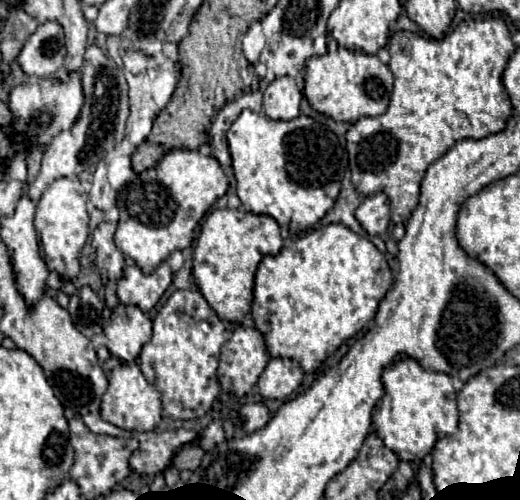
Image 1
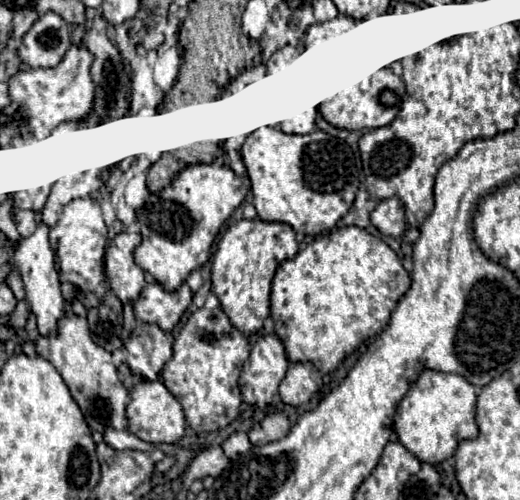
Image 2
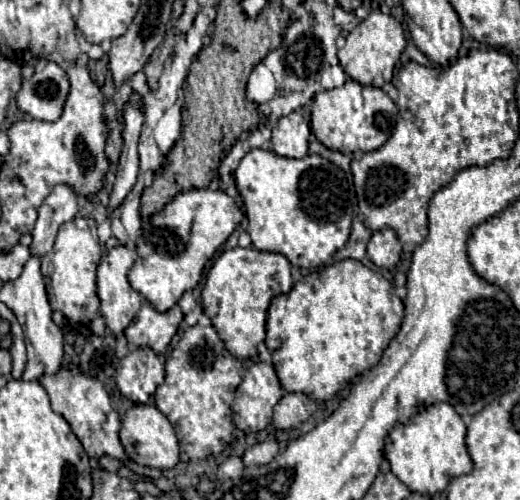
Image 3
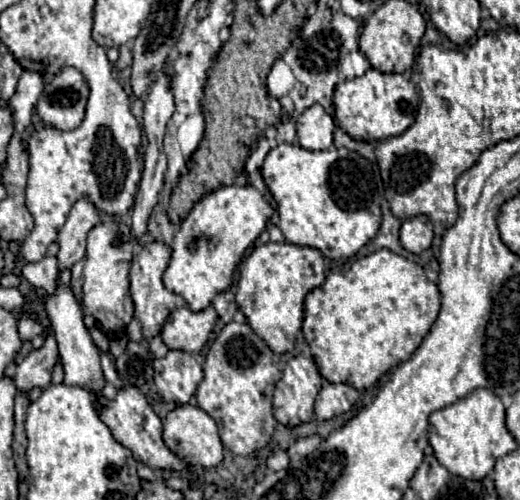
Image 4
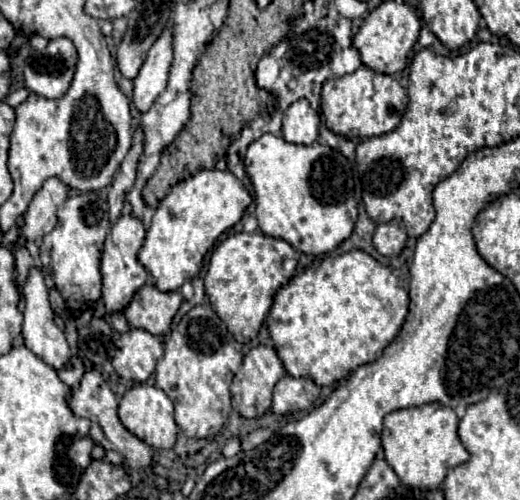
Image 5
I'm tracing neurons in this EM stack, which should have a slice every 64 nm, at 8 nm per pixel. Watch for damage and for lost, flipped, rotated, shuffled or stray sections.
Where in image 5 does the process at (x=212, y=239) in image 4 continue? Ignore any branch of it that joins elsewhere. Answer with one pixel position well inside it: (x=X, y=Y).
(x=195, y=213)

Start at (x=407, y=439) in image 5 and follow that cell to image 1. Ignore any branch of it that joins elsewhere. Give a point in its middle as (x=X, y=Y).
(x=420, y=407)

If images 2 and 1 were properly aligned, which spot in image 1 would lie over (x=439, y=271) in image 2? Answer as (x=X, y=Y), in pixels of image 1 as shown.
(x=421, y=265)

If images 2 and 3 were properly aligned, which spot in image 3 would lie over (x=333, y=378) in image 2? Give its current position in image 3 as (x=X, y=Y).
(x=326, y=407)

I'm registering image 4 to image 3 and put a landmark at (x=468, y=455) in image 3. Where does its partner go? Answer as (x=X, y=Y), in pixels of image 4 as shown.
(x=511, y=434)

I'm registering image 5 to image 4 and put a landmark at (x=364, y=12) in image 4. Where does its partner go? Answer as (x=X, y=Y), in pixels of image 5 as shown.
(x=360, y=10)

